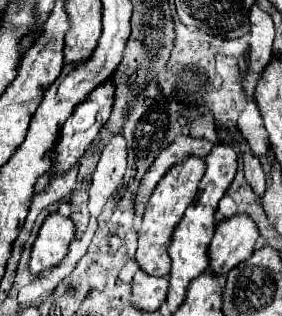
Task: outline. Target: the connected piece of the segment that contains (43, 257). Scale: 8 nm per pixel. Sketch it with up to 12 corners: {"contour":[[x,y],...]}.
{"contour":[[49,214],[29,260],[31,274],[65,258],[75,224]]}

